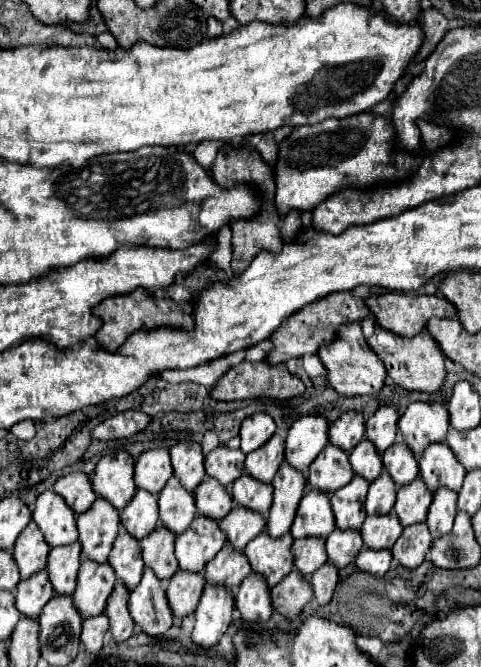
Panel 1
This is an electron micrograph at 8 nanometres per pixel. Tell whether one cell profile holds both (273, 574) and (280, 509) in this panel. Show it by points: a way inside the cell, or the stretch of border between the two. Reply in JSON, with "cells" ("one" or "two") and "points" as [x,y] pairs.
{"cells":"two","points":[[266,531],[267,534],[271,538],[273,538],[273,540],[278,540],[280,537],[286,536],[290,533]]}

